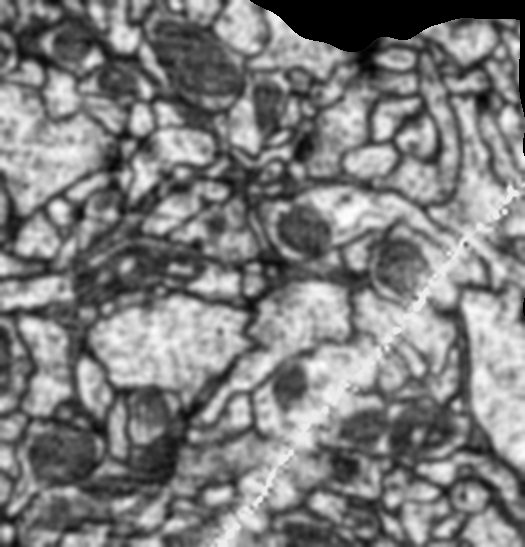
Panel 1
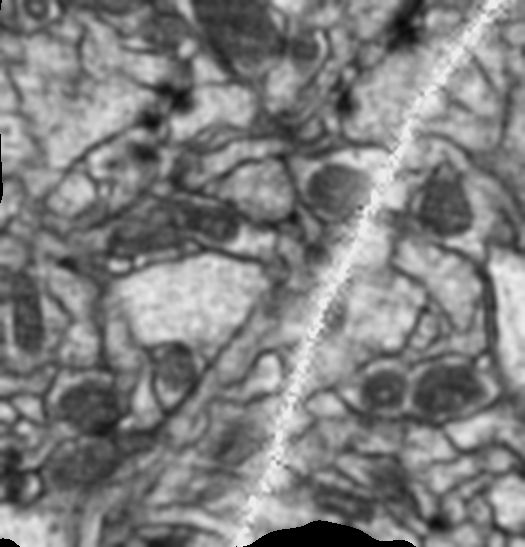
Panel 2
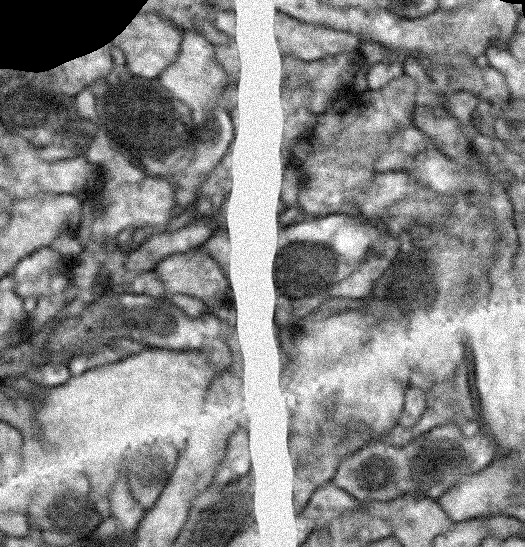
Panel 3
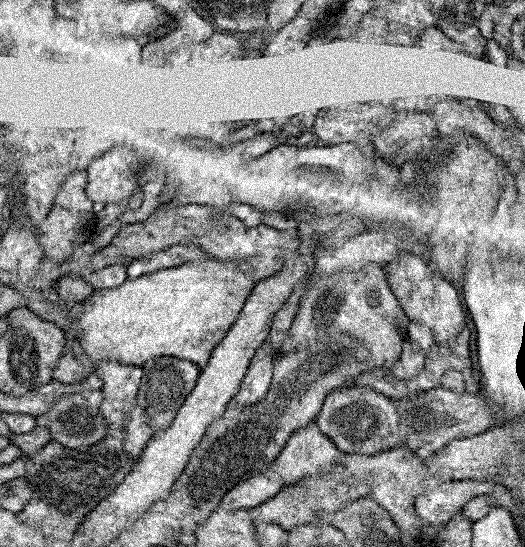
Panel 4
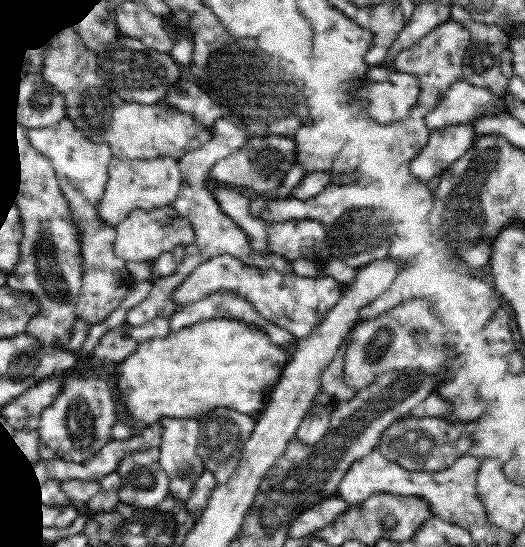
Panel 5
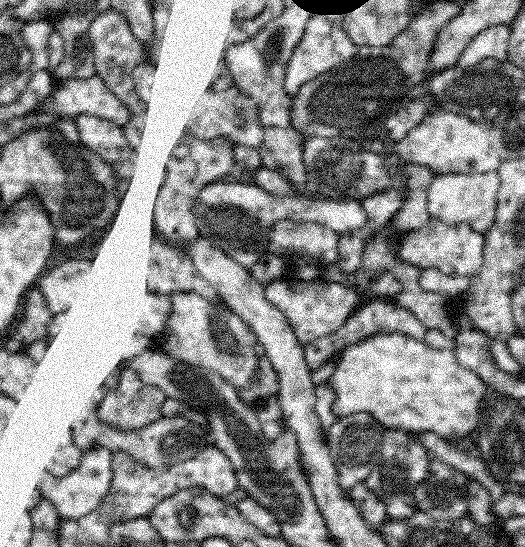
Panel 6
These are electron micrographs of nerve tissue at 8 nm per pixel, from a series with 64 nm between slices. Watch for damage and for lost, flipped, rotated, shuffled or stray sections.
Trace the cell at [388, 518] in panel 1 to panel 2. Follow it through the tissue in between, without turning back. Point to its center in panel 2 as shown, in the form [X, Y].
[429, 506]

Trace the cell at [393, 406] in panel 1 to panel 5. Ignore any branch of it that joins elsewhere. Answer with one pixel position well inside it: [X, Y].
[417, 444]

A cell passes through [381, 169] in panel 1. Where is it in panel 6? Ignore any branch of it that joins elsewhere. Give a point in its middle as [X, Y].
[104, 137]

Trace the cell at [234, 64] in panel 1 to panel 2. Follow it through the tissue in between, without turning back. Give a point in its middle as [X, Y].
[251, 36]

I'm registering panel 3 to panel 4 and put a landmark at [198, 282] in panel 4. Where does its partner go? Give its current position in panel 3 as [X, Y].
[149, 376]

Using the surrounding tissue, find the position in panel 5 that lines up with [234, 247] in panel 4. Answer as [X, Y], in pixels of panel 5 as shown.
[272, 298]

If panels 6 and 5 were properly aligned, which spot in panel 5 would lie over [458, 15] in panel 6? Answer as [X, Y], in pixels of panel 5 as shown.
[166, 1]

